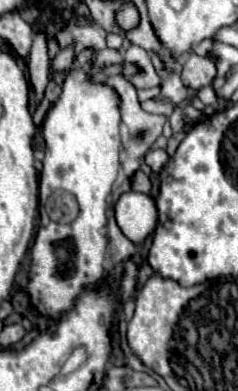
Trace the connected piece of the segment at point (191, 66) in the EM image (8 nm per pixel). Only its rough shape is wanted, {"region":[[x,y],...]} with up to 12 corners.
{"region":[[197,54],[185,58],[181,80],[187,88],[209,86],[213,60]]}

